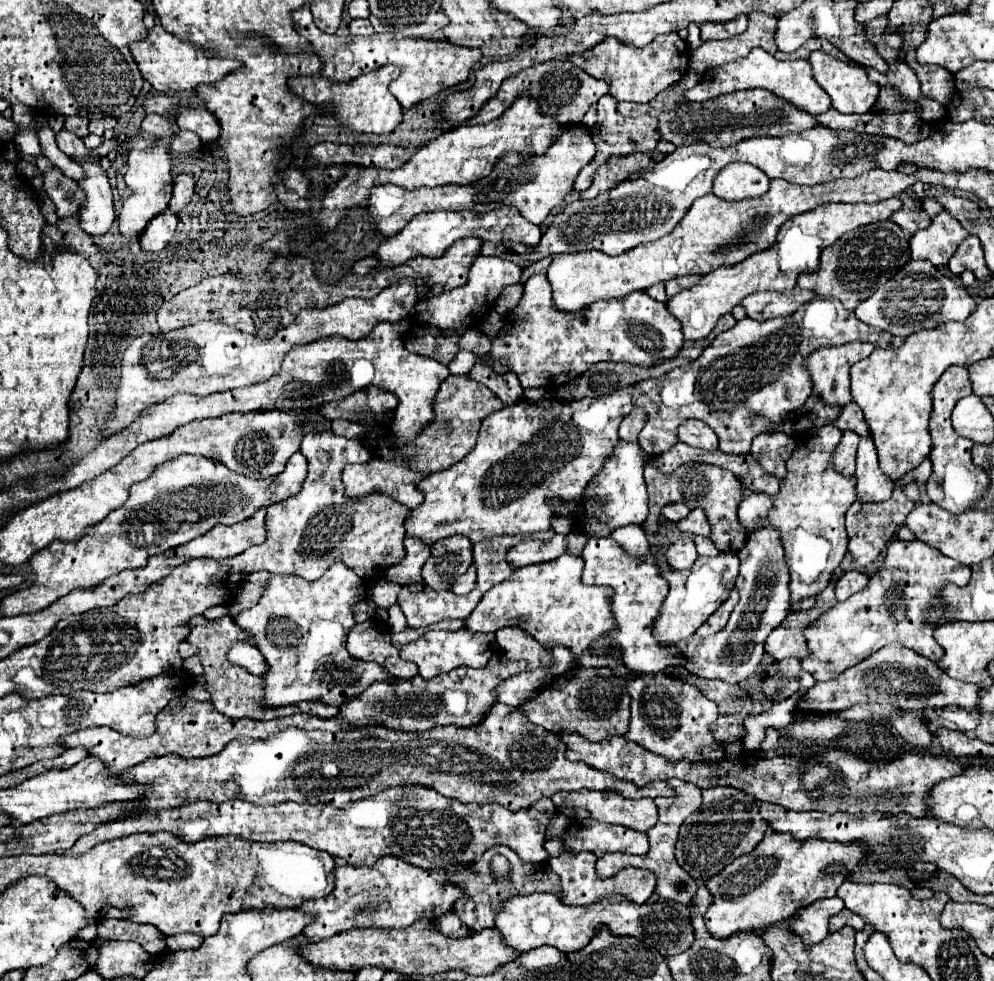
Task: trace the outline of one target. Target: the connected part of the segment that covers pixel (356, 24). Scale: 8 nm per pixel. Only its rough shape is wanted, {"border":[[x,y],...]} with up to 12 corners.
{"border":[[352,19],[352,35],[372,35],[374,29],[368,19]]}

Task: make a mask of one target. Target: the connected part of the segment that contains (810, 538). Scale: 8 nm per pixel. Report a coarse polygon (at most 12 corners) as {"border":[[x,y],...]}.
{"border":[[842,431],[806,433],[778,497],[750,493],[748,533],[780,531],[792,605],[824,591],[848,551],[854,475],[830,465]]}

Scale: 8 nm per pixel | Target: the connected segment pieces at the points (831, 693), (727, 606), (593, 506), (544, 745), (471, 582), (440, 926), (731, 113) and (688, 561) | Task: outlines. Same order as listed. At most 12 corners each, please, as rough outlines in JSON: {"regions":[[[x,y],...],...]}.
{"regions":[[[890,643],[816,683],[796,709],[976,709],[978,685]],[[738,591],[722,603],[696,633],[700,637],[714,635],[728,623],[738,603]],[[618,441],[582,499],[588,537],[646,521],[648,455]],[[494,703],[474,727],[284,729],[122,773],[146,811],[330,803],[420,783],[526,809],[672,797],[572,763]],[[474,563],[472,567],[454,583],[456,595],[466,595],[476,585]],[[454,911],[436,921],[436,929],[452,939],[464,939],[470,929]],[[766,89],[660,113],[674,145],[802,133],[816,117]],[[682,537],[666,549],[672,569],[692,569],[698,559],[694,541]]]}

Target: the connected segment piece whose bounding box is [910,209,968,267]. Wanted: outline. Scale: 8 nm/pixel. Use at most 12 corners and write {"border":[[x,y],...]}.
{"border":[[944,209],[910,237],[910,257],[944,267],[968,231]]}

